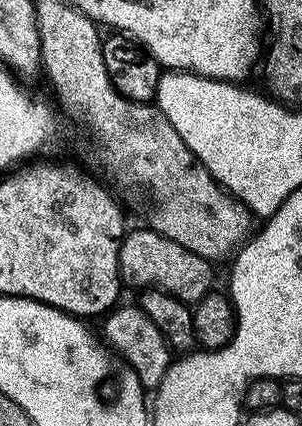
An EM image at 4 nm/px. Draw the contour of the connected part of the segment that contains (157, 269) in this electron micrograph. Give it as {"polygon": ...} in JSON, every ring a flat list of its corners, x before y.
{"polygon":[[143,228,143,230,131,229,120,244,118,276,127,287,135,286,135,291,138,292,148,289,163,290,172,296,176,296,176,300,187,304,198,302,205,294,211,293,213,286,210,285,214,282,214,270,210,266,213,266,211,259,201,258,196,252,184,248,184,244,176,244,176,240,172,240,163,234,157,234,149,228]]}

